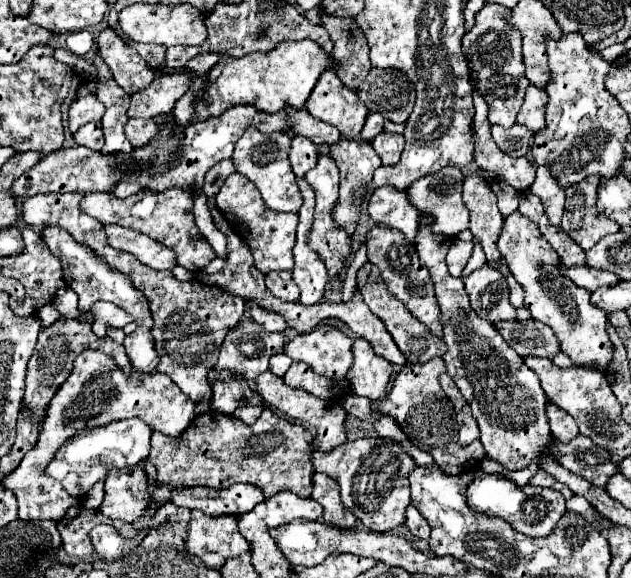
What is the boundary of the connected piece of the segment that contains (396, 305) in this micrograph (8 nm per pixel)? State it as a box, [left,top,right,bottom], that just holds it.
[358,263,446,363]

